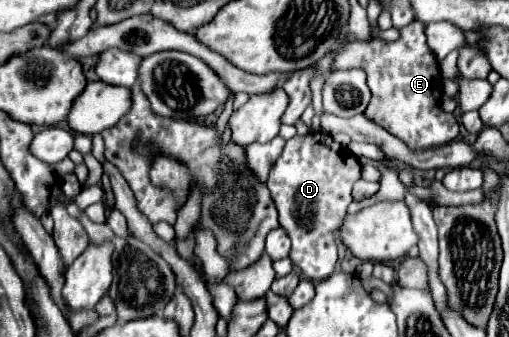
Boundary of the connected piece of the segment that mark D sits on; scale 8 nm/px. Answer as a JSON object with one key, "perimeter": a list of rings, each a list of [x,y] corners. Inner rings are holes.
{"perimeter":[[[314,132],[314,134],[290,138],[286,142],[280,158],[272,164],[272,170],[270,170],[266,184],[268,184],[268,190],[272,194],[274,204],[278,208],[278,214],[280,214],[278,222],[288,232],[288,238],[292,240],[290,260],[302,272],[302,276],[306,280],[320,282],[334,272],[334,266],[338,260],[334,232],[342,226],[344,212],[346,212],[348,204],[352,202],[350,192],[352,192],[352,186],[356,180],[360,180],[358,158],[346,146],[338,144],[330,134],[324,134],[324,132]]]}

